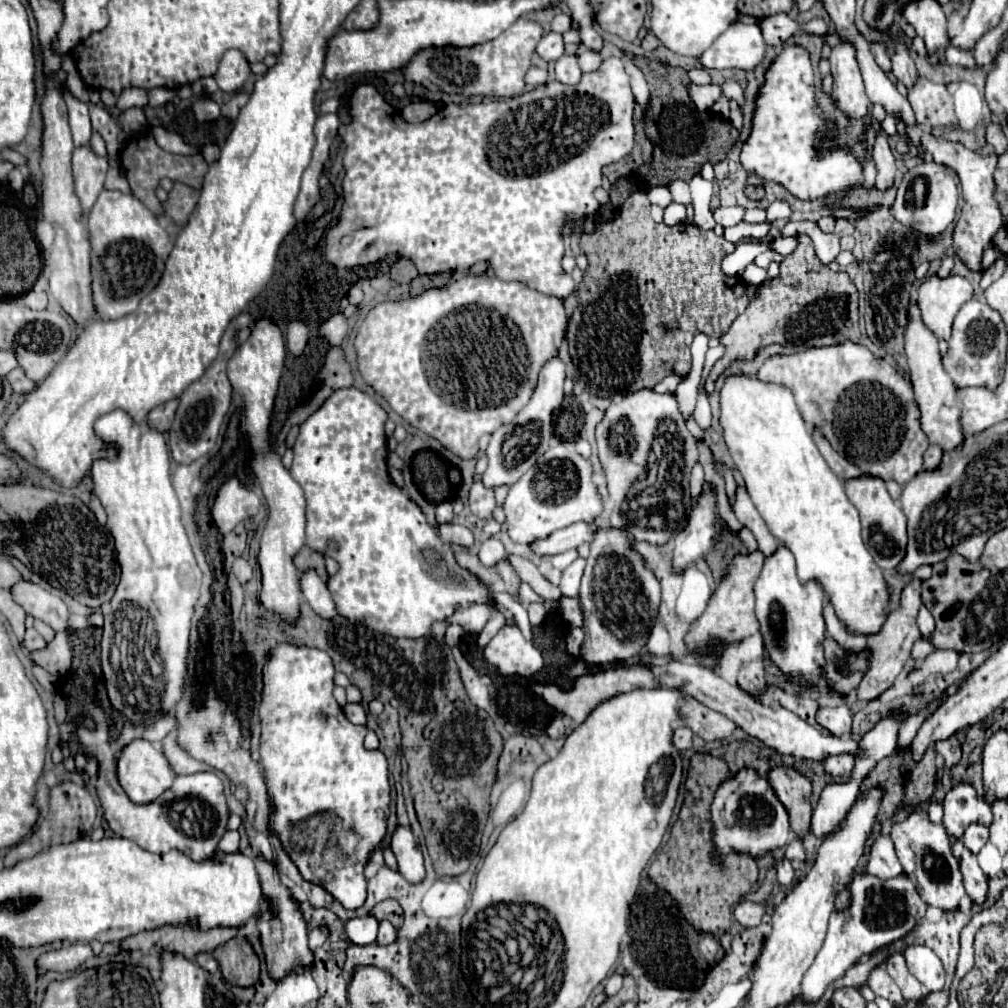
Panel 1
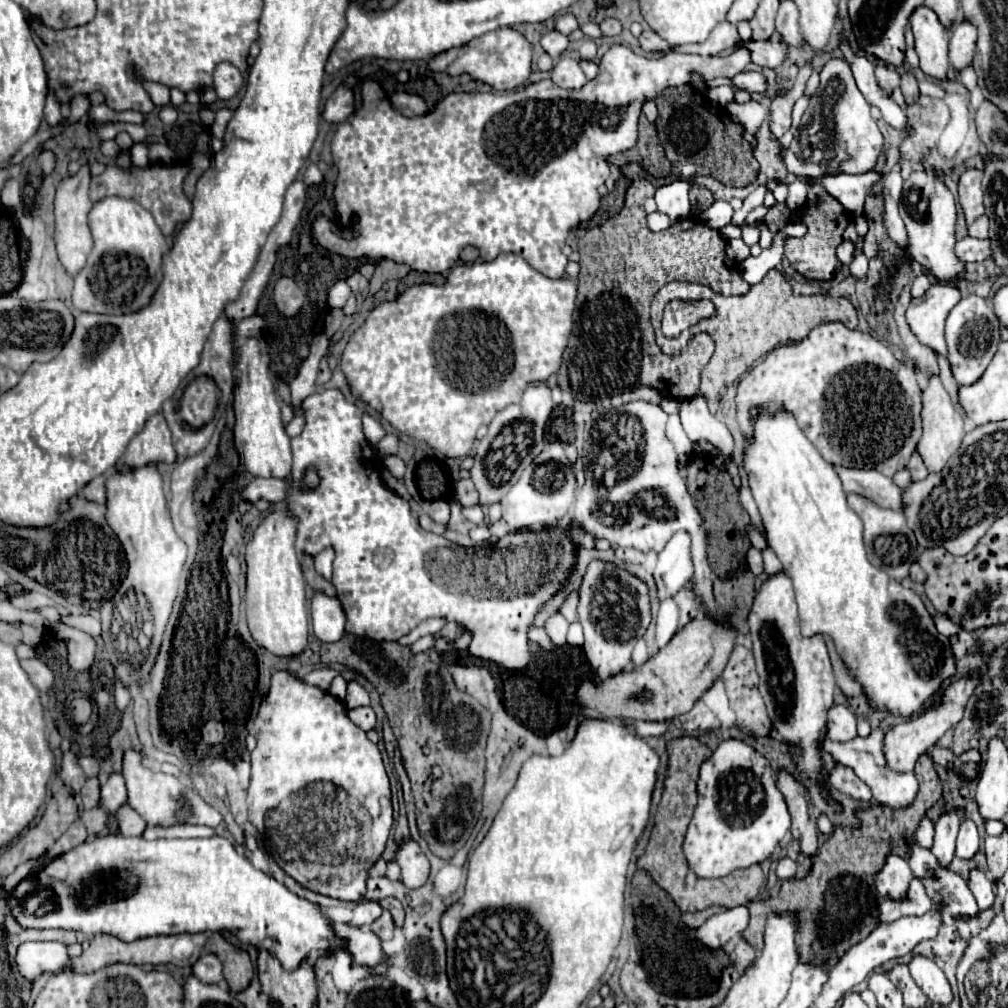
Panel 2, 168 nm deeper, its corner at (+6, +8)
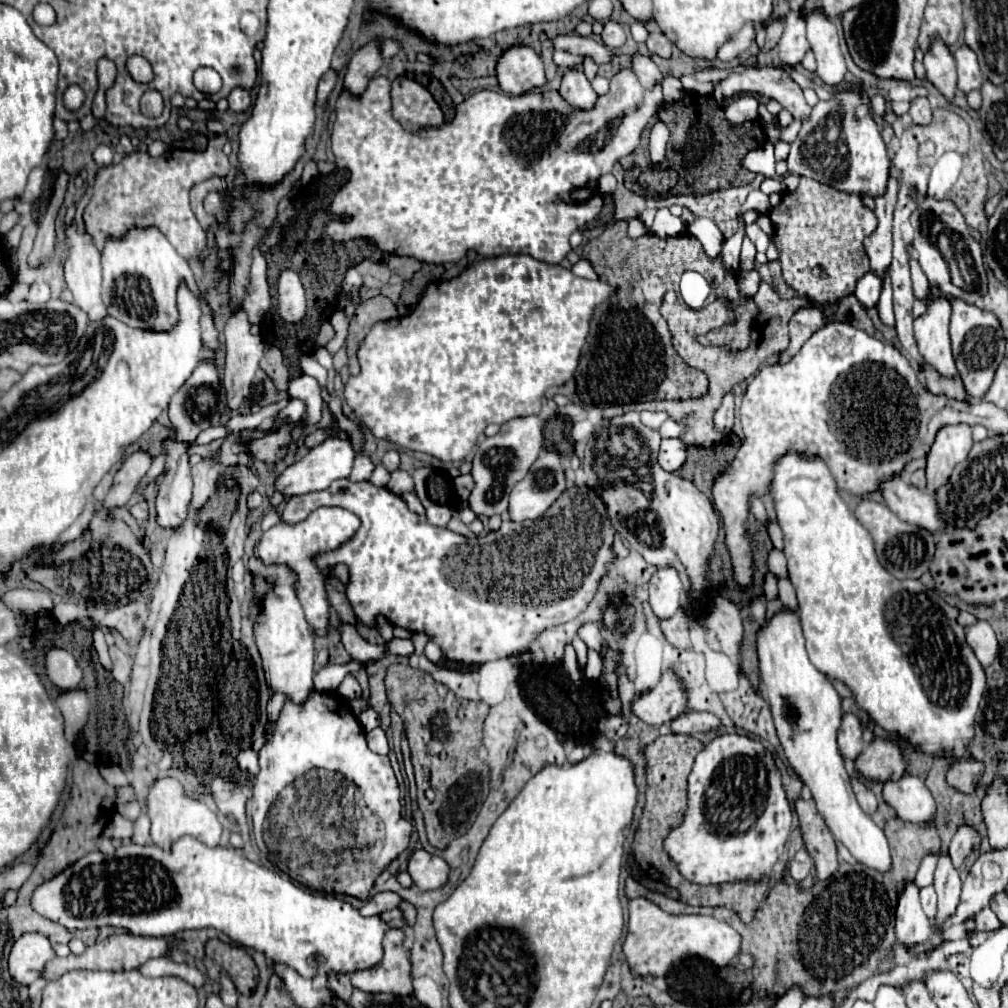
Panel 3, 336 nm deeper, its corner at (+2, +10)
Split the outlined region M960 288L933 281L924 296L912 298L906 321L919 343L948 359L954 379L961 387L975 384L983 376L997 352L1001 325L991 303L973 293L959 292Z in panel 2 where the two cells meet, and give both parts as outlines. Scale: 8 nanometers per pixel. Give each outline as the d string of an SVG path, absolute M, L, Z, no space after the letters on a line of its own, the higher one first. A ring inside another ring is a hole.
M933 281L929 290L920 298L912 298L907 307L908 328L917 336L919 343L931 348L939 356L948 356L944 338L947 315L961 300L961 286Z
M965 293L947 315L944 338L948 348L946 358L950 362L957 385L970 386L983 376L993 360L1000 343L1000 322L991 303L975 294Z

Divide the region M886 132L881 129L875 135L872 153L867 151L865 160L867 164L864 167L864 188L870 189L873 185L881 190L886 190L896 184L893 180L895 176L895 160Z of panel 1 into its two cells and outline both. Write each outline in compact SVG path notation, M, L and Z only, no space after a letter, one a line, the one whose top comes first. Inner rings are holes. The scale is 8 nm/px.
M883 129L879 130L875 135L875 143L872 149L877 170L874 186L881 190L886 190L886 188L896 184L893 176L895 176L895 160L898 160L898 158L893 155L887 136Z
M867 151L865 160L867 164L864 167L864 188L865 190L870 189L874 185L877 176L876 165L874 162L873 153Z

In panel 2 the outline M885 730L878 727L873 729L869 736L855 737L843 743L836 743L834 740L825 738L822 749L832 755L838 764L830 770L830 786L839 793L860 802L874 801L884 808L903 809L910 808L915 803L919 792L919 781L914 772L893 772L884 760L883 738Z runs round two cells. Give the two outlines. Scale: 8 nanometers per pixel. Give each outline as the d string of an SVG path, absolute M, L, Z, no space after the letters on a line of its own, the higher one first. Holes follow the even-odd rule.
M878 727L873 729L869 736L855 737L853 740L848 740L843 743L836 743L834 740L825 738L822 743L822 749L832 755L838 763L852 768L852 770L863 780L867 787L871 789L872 799L884 808L903 809L910 808L915 803L919 792L919 781L914 772L893 772L884 760L883 755L883 738L885 730Z
M838 763L834 769L830 770L830 786L838 790L839 793L860 802L872 802L871 789L860 780L859 776L847 766Z

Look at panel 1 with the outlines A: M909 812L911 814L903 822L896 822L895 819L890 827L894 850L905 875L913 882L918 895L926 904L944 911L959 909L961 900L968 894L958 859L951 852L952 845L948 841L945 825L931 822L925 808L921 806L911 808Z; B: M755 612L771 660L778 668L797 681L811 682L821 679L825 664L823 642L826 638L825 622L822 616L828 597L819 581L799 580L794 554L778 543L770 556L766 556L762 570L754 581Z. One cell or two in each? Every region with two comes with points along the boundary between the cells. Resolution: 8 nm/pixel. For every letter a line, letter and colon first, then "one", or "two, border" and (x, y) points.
A: one
B: one

